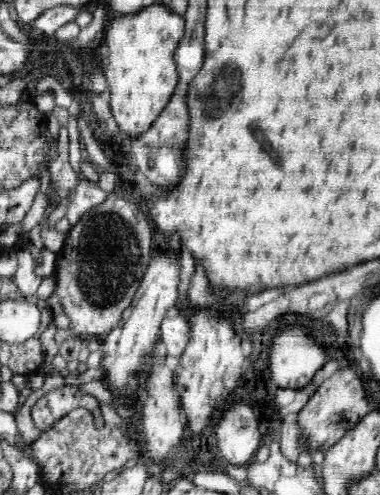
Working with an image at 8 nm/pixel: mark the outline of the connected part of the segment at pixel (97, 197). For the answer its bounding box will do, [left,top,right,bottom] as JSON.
[66,173,108,229]

